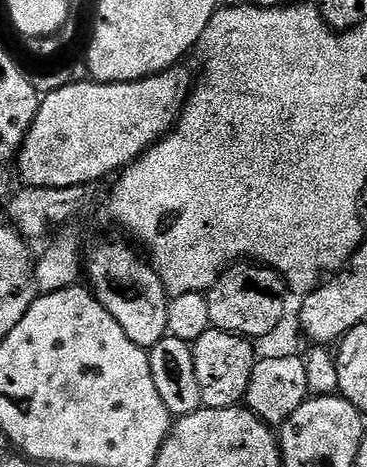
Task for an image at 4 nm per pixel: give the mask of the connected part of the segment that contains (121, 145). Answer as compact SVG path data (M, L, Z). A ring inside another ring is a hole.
M172 68L136 82L88 80L42 95L35 122L25 136L23 147L19 149L17 167L23 177L22 185L59 189L87 188L91 186L90 182L99 182L106 174L118 175L124 166L136 162L149 147L171 133L187 104L192 86L193 78L191 82L183 68Z

